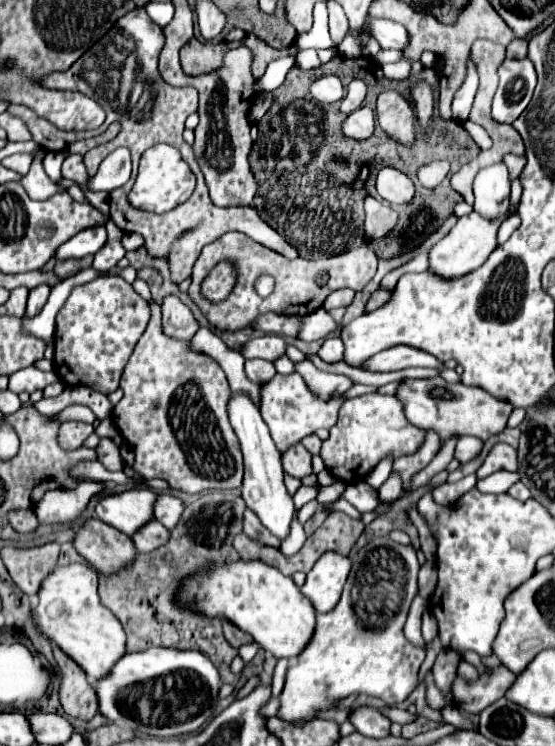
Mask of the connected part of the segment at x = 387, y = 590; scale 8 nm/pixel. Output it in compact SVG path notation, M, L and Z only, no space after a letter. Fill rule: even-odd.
M388 537L372 539L358 551L352 571L344 585L344 593L334 611L316 617L314 635L304 651L296 657L286 673L286 683L280 695L278 719L286 723L306 723L318 717L320 711L336 709L336 705L352 693L368 693L380 697L386 705L404 703L418 685L418 671L424 661L424 649L418 649L404 637L408 607L418 593L418 559L414 547L404 547Z

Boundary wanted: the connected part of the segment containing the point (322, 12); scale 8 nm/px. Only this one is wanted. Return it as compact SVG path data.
M318 3L314 7L314 25L306 32L299 34L296 37L296 43L300 45L300 49L308 49L308 47L314 47L314 49L326 49L326 47L338 47L332 37L330 37L328 28L328 12L324 3Z

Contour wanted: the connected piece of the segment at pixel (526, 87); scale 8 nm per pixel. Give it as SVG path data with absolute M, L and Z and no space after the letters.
M528 57L504 59L498 67L498 77L500 83L492 103L492 117L498 123L514 123L532 99L536 87L534 65Z

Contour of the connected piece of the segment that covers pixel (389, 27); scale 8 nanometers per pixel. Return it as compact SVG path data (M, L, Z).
M372 15L364 17L364 25L370 35L380 43L382 49L402 49L406 47L406 29L390 19L376 19Z

